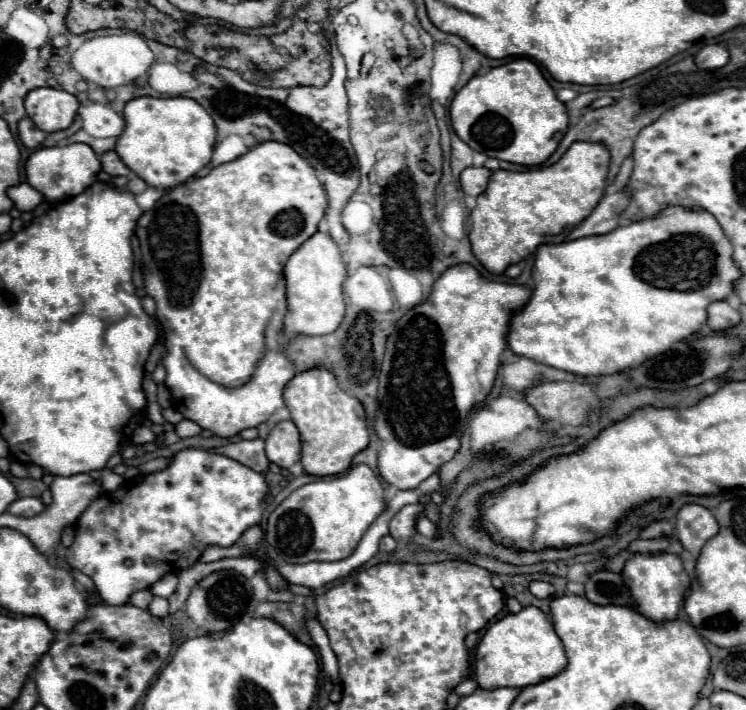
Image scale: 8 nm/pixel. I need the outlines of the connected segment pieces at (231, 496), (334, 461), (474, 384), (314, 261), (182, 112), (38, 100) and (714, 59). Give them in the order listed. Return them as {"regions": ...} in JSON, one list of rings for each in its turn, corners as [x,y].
{"regions":[[[[182,450],[162,472],[140,474],[120,490],[106,494],[102,492],[84,514],[78,518],[74,528],[72,546],[64,548],[64,558],[70,568],[90,576],[106,604],[126,604],[130,594],[146,590],[170,572],[192,566],[208,546],[232,546],[246,528],[254,526],[262,518],[262,498],[268,486],[262,474],[252,468],[220,454],[204,450]]],[[[312,368],[296,374],[284,390],[284,402],[290,410],[292,422],[300,430],[302,452],[300,464],[306,474],[324,478],[336,476],[350,468],[352,458],[368,446],[366,416],[362,404],[340,390],[332,372],[322,368]]],[[[462,264],[448,268],[434,282],[428,300],[408,310],[396,322],[396,334],[388,338],[378,378],[378,410],[374,418],[374,430],[382,440],[378,472],[388,484],[400,490],[414,490],[458,452],[470,410],[478,402],[484,402],[494,386],[500,354],[506,350],[510,320],[526,306],[528,298],[530,290],[526,286],[484,280],[476,268]]],[[[316,232],[308,238],[286,262],[286,298],[288,312],[284,316],[284,334],[332,334],[344,320],[344,294],[342,282],[346,278],[346,266],[342,252],[328,234]]],[[[134,98],[124,106],[126,128],[116,140],[116,154],[148,186],[174,188],[208,166],[216,142],[216,126],[192,98]]],[[[36,88],[24,98],[24,104],[32,122],[44,132],[68,128],[80,106],[74,94],[56,88]]],[[[708,44],[696,54],[696,64],[702,70],[718,70],[726,66],[728,60],[730,60],[730,52],[722,44]]]]}

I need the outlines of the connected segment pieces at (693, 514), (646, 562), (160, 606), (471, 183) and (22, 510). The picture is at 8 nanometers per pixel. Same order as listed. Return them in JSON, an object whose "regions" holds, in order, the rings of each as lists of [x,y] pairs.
{"regions":[[[[684,504],[676,516],[676,534],[682,546],[698,558],[704,542],[718,534],[718,522],[708,508],[700,504]]],[[[634,554],[626,560],[622,570],[624,582],[628,582],[628,592],[632,594],[634,606],[638,614],[644,614],[652,622],[672,622],[678,618],[680,606],[684,602],[684,594],[690,588],[690,578],[682,568],[682,558],[676,554]]],[[[156,596],[156,598],[152,600],[148,612],[150,612],[152,616],[156,616],[156,618],[164,618],[164,616],[168,616],[168,600]]],[[[466,168],[460,174],[460,186],[470,196],[480,196],[486,190],[490,170],[488,168]]],[[[18,498],[8,508],[8,512],[16,514],[16,516],[36,516],[42,510],[44,510],[44,504],[40,498]]]]}

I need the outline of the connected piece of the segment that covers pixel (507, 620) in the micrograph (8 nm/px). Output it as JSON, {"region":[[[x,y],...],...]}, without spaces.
{"region":[[[522,608],[518,614],[508,614],[494,622],[476,646],[474,678],[484,690],[496,690],[496,686],[524,688],[556,676],[566,666],[566,654],[560,638],[556,636],[548,616],[534,608]]]}

